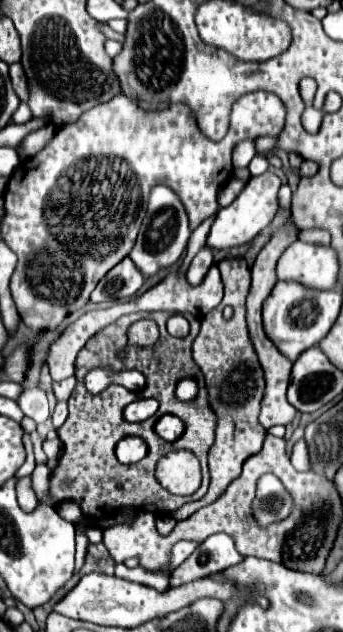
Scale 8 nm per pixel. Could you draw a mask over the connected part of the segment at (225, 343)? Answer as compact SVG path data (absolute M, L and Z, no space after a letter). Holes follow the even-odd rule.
M229 258L217 264L223 276L225 284L225 296L213 312L209 312L201 322L201 332L193 340L193 362L199 366L199 370L205 376L207 392L209 392L209 404L213 412L217 414L217 432L215 432L215 444L209 450L209 470L211 470L211 484L207 494L197 500L189 502L177 512L171 512L171 518L185 520L199 508L215 502L225 488L241 474L243 462L257 454L263 446L263 438L267 430L259 424L259 406L263 398L263 370L257 362L255 348L247 334L247 322L245 322L245 298L251 284L251 272L247 268L247 262L243 258ZM231 306L233 316L229 320L223 318L223 308Z

